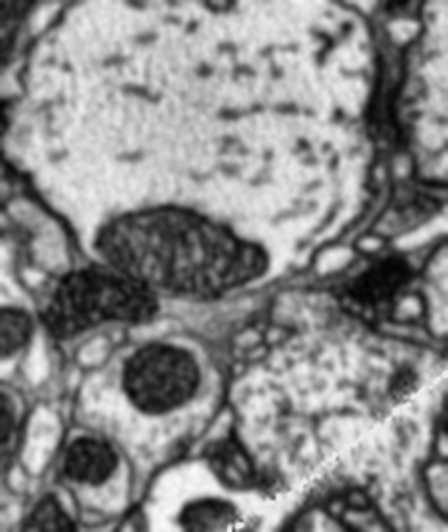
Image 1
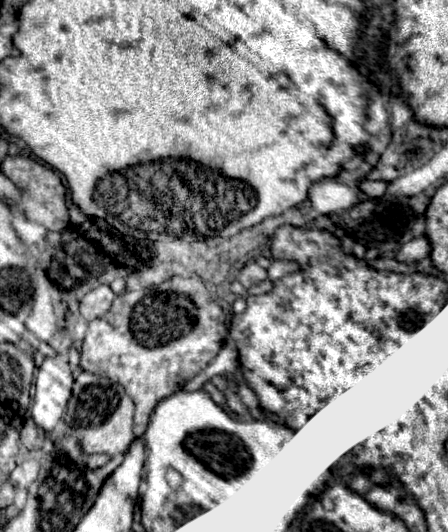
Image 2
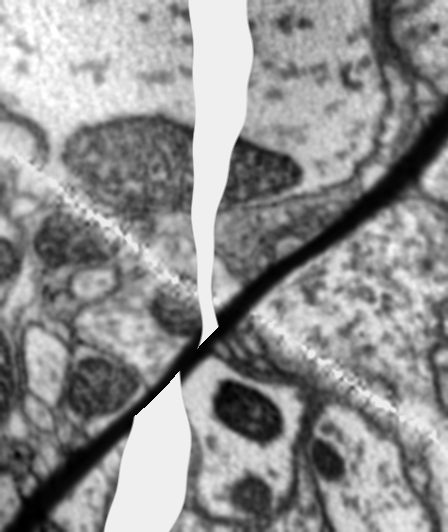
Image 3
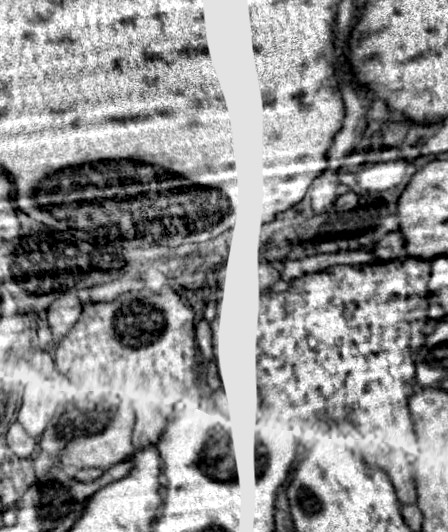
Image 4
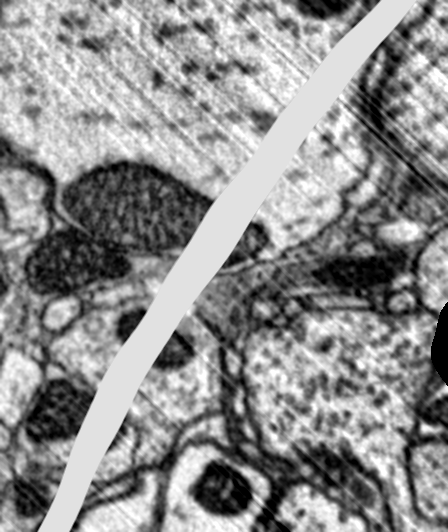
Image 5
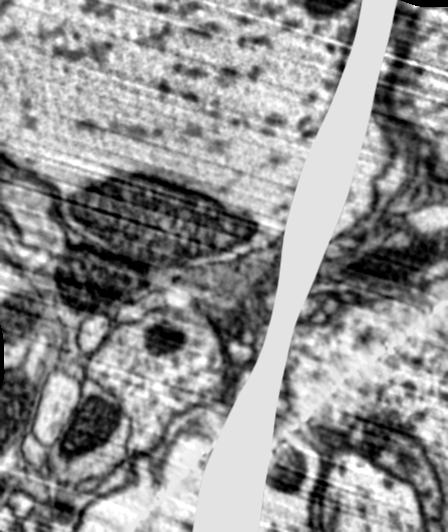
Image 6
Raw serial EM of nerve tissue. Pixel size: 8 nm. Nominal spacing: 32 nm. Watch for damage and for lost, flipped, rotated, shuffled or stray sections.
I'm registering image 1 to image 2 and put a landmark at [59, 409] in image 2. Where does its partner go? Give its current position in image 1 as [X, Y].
[47, 456]

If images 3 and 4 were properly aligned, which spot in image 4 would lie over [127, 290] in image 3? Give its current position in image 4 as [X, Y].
[90, 315]

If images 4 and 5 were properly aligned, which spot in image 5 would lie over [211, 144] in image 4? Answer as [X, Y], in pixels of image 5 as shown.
[231, 160]

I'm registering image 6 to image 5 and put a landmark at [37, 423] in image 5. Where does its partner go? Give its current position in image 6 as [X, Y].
[72, 439]

